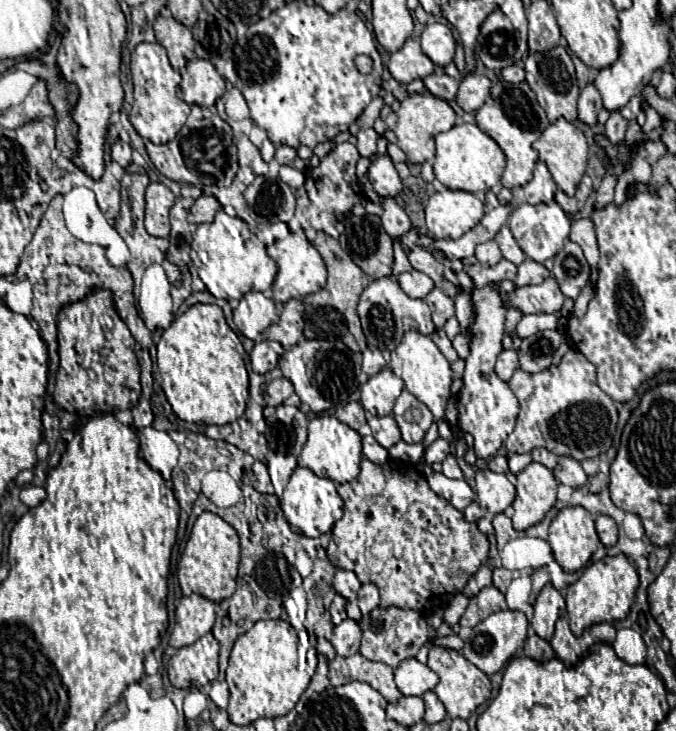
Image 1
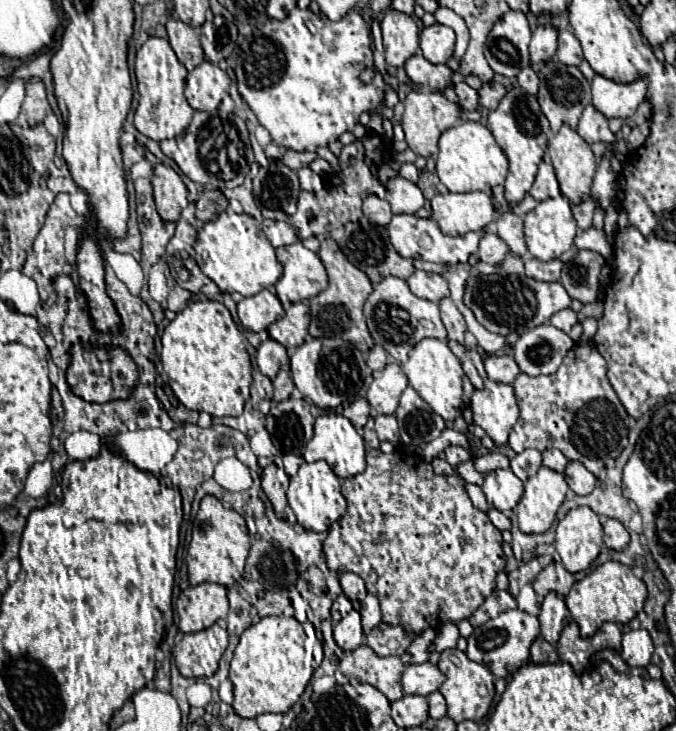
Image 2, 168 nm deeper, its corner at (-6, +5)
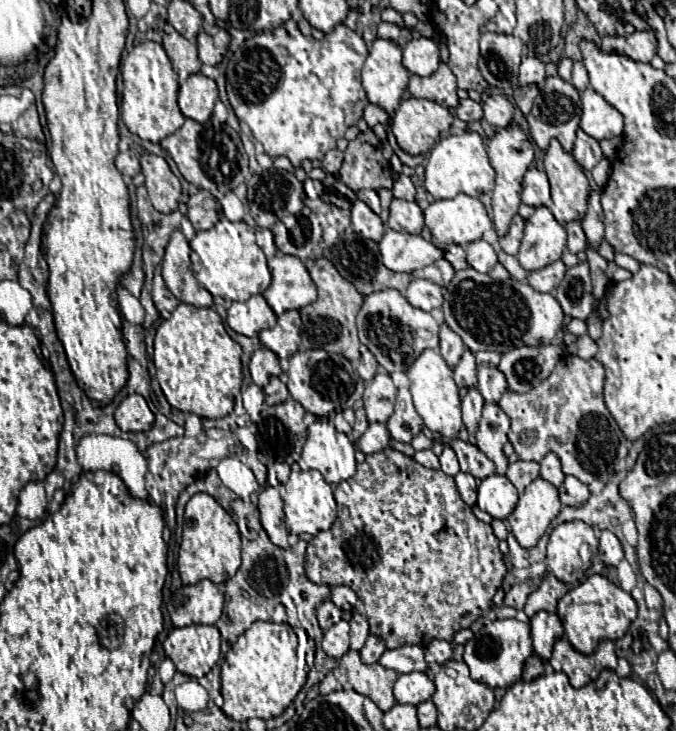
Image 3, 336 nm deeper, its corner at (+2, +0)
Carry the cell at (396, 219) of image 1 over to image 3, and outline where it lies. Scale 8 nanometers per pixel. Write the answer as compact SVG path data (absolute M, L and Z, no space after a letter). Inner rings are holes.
M386 229L378 245L384 265L390 271L400 271L400 273L412 273L414 269L422 269L444 257L442 249L426 241L424 237L398 233L394 229Z

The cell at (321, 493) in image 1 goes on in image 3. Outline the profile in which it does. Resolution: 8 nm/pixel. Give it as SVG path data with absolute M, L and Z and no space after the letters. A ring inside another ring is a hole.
M292 471L288 483L282 485L282 499L286 529L294 535L300 533L316 535L318 531L330 529L336 519L336 501L332 495L332 487L322 479L318 471Z

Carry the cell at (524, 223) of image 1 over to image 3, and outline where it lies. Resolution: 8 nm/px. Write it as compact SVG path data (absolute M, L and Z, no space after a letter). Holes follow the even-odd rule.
M536 207L536 213L526 221L524 239L518 251L520 265L524 271L542 269L560 259L564 249L566 229L546 207Z

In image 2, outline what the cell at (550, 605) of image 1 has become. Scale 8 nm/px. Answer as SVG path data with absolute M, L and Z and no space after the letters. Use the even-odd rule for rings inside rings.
M548 592L548 594L544 596L542 606L540 606L538 620L540 620L540 630L542 630L544 640L548 640L550 644L556 644L558 638L560 638L562 628L564 628L572 618L570 618L570 612L568 612L568 608L566 608L564 598L562 598L560 594Z

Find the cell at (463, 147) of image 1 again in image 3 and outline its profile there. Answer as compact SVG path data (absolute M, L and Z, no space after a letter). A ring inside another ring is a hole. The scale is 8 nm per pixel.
M466 131L460 135L448 135L434 145L426 163L424 187L434 199L452 199L458 193L480 197L482 193L490 193L494 189L494 177L496 173L488 161L482 137L474 131Z

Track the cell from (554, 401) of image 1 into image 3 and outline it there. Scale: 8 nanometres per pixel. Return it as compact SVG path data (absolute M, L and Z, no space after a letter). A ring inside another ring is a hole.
M562 355L558 365L554 367L552 375L544 379L538 387L530 389L528 393L512 393L506 391L500 399L500 409L510 417L510 433L508 439L514 445L514 455L510 462L542 461L546 453L554 451L562 463L562 471L566 475L574 475L582 483L592 483L594 479L600 479L602 483L608 483L608 479L614 475L614 461L616 457L626 457L628 449L624 443L624 435L620 427L616 425L614 417L604 405L602 399L604 389L604 367L596 361L584 361L576 355Z

